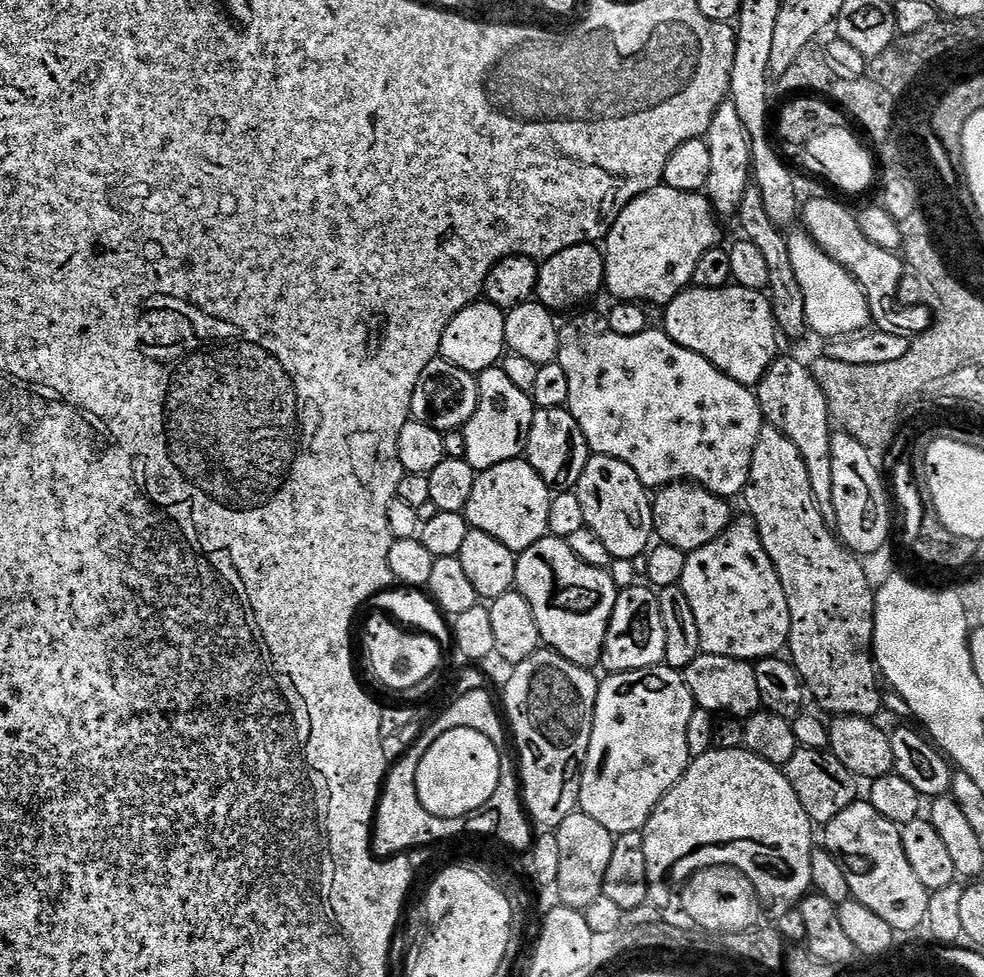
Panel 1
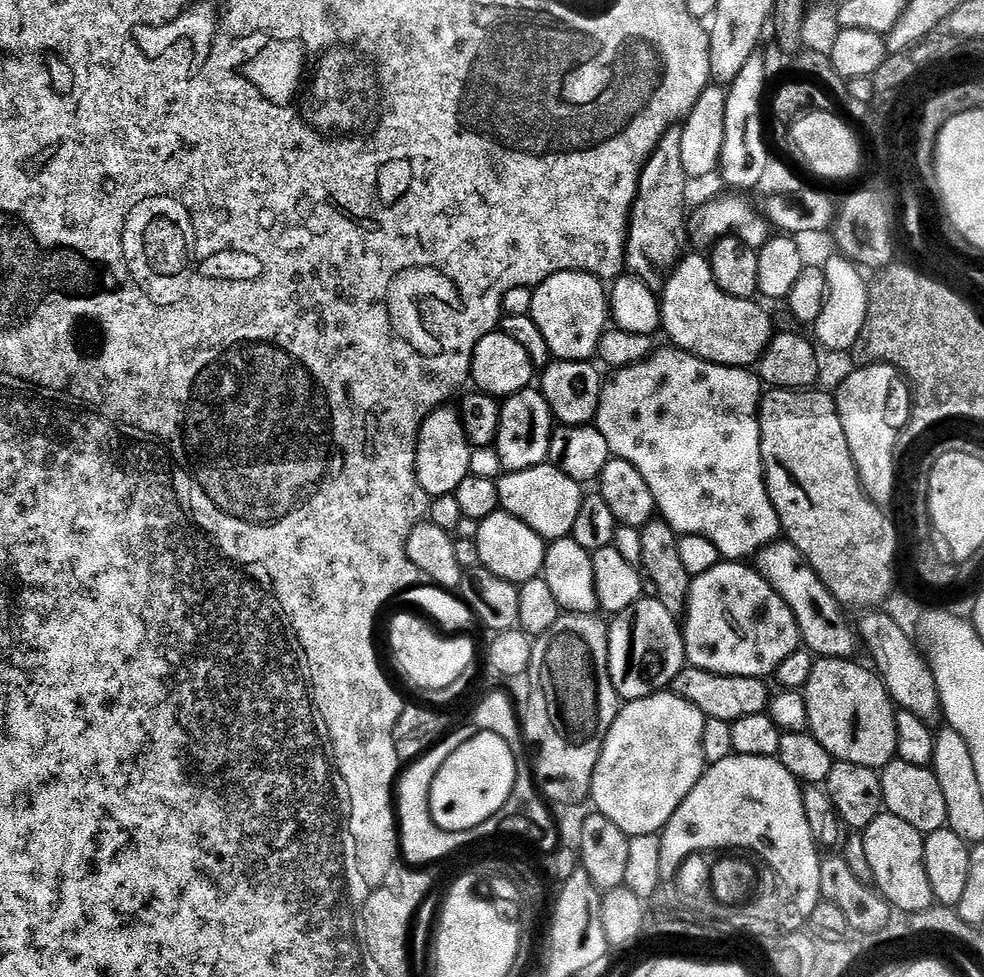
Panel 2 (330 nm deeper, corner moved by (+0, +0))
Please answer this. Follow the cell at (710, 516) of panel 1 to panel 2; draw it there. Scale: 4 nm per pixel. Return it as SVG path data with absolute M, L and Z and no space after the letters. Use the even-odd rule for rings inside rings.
M787 538L773 540L772 543L767 544L765 548L760 549L756 553L754 567L757 574L780 595L782 602L786 602L786 606L790 606L790 610L800 627L800 638L803 647L807 651L820 658L829 656L830 658L838 658L839 660L853 655L852 651L855 650L856 644L858 648L857 633L853 630L853 627L851 630L848 626L848 622L844 618L846 616L845 611L837 603L836 599L832 597L832 591L821 582L818 574L808 565L806 558L802 554L802 550L798 550L798 546L794 546Z

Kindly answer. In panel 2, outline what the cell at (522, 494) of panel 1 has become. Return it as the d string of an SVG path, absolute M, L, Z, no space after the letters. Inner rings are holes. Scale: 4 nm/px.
M545 462L530 470L504 472L501 479L495 481L499 507L514 518L526 522L546 542L567 540L578 522L578 512L582 510L585 489L574 478L562 474L555 464Z

